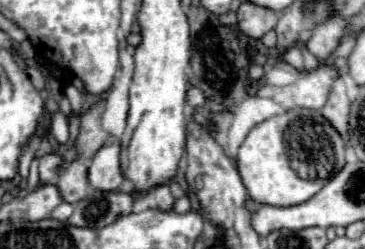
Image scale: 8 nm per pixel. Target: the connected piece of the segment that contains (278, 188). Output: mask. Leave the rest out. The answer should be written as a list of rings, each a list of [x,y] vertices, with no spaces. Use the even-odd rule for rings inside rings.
[[[288,110],[280,116],[260,122],[250,130],[246,140],[238,150],[236,168],[242,176],[242,182],[252,200],[270,204],[270,206],[296,206],[310,200],[318,190],[322,190],[342,168],[344,168],[344,150],[340,150],[344,142],[334,132],[334,128],[326,128],[322,124],[320,112],[314,110]]]

